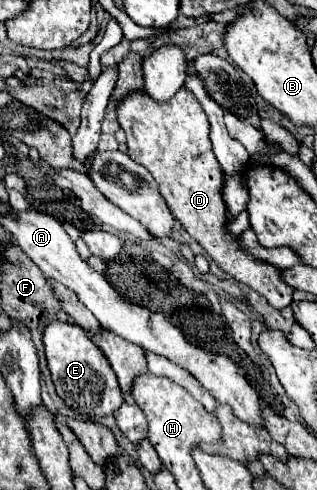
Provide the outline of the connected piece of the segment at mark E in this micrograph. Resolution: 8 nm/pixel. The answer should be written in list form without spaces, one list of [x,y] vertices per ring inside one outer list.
[[[54,320],[44,328],[42,340],[56,392],[72,410],[84,416],[108,416],[122,406],[124,398],[116,374],[112,374],[104,354],[100,354],[98,346],[90,342],[90,336],[80,326]]]

